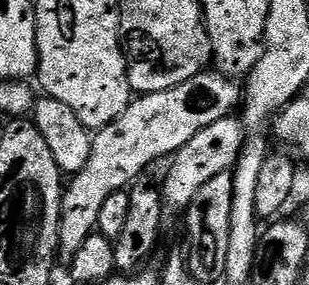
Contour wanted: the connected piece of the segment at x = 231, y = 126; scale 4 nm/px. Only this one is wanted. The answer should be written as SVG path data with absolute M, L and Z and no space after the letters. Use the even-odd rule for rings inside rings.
M231 115L212 123L212 127L204 127L184 143L169 158L170 166L166 169L166 178L160 181L162 200L165 208L179 209L185 211L189 209L192 199L196 199L196 191L221 173L229 173L238 163L238 157L242 154L242 142L244 140L244 130L242 122L237 116Z

